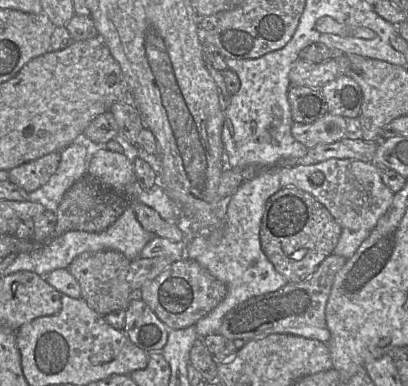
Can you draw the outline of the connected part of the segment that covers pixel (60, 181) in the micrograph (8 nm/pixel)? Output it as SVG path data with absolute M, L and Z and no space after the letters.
M84 140L73 142L61 150L56 172L45 185L28 193L27 201L39 202L48 211L55 212L67 190L87 175L88 161L94 150Z

